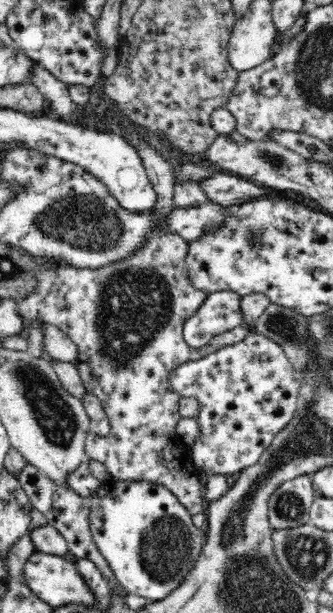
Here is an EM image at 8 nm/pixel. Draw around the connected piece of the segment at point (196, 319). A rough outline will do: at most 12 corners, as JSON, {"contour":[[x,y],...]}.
{"contour":[[207,294],[183,323],[191,348],[207,346],[217,335],[243,323],[241,296]]}

